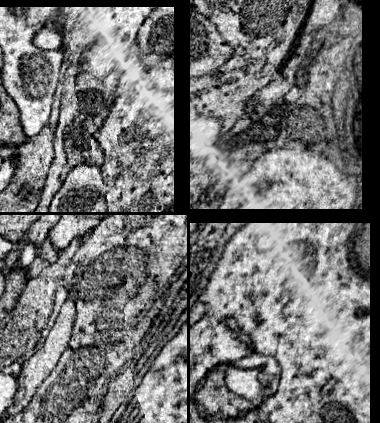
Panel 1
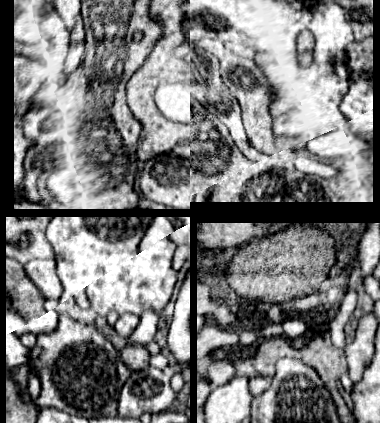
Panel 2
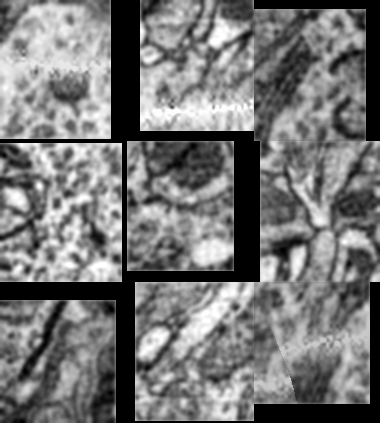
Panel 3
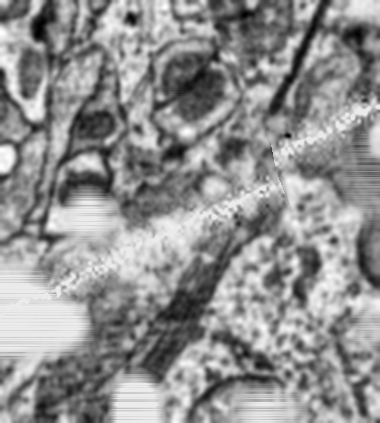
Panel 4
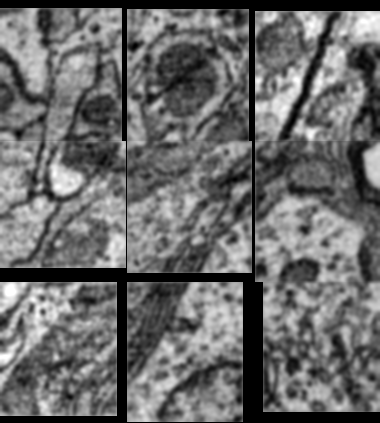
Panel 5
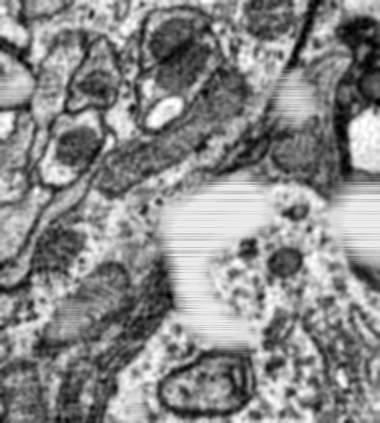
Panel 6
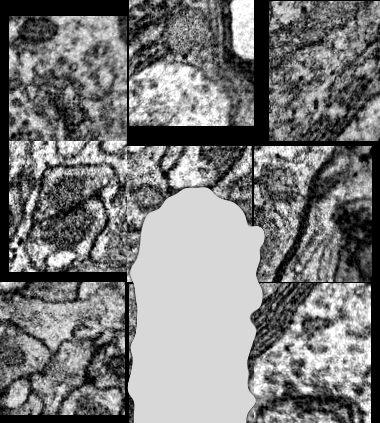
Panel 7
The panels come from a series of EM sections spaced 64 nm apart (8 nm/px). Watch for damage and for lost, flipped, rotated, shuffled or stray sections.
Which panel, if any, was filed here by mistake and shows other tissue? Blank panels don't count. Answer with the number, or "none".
2

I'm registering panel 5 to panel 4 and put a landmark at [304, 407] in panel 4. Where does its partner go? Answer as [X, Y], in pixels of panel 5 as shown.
[300, 381]

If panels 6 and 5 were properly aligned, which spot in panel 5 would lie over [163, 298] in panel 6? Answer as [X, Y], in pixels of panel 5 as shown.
[161, 320]

